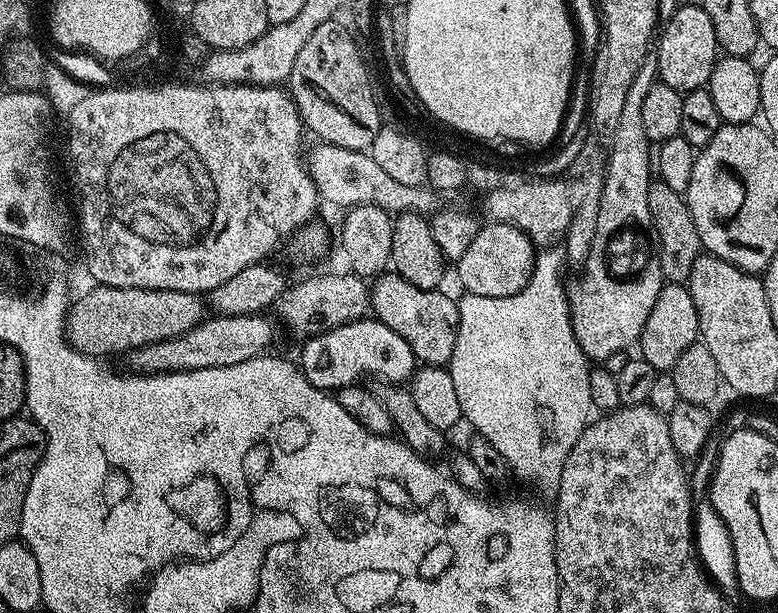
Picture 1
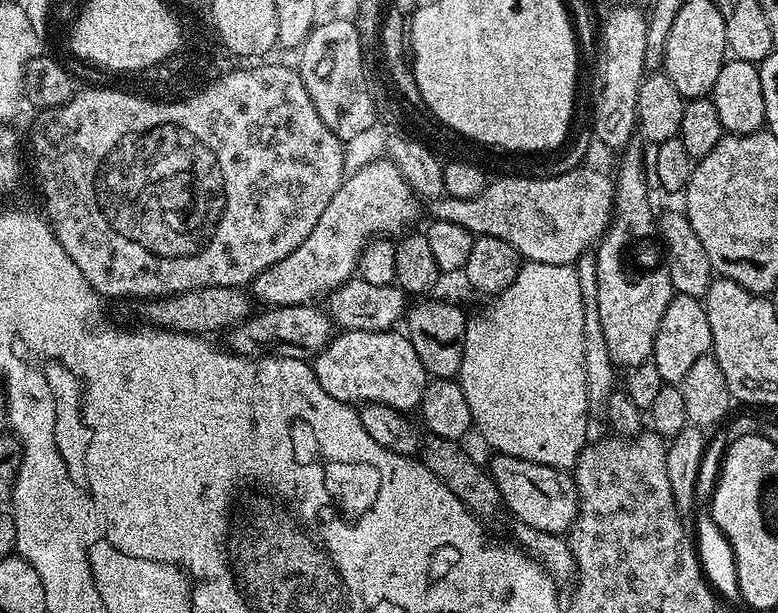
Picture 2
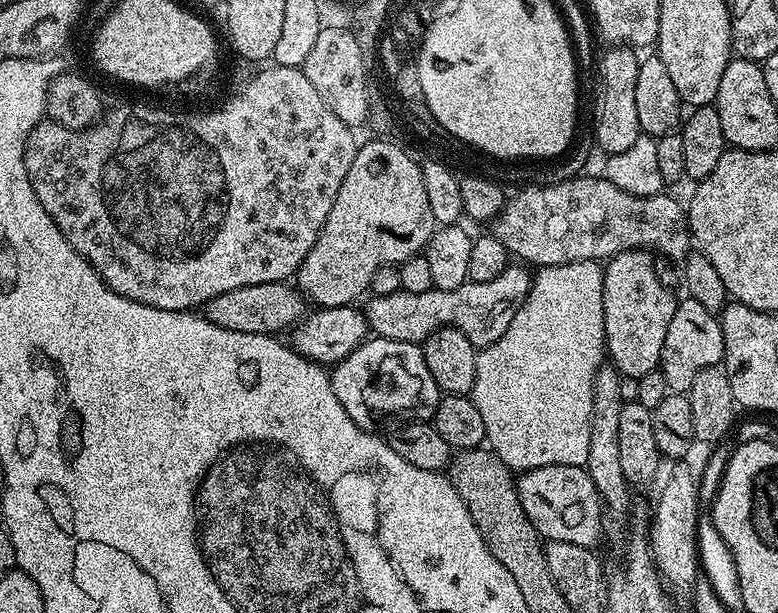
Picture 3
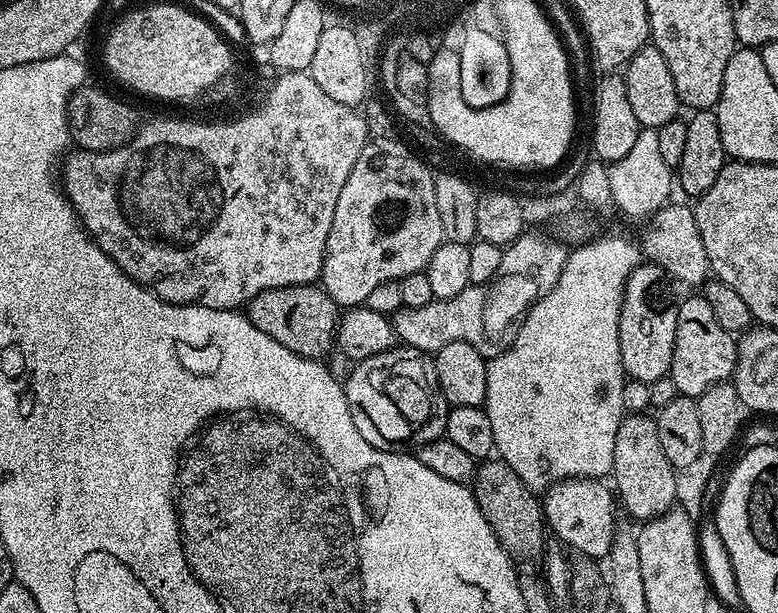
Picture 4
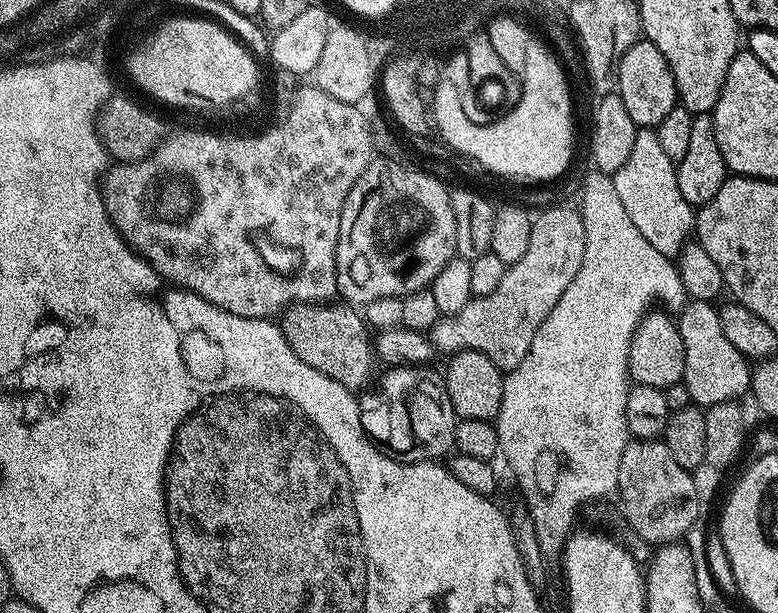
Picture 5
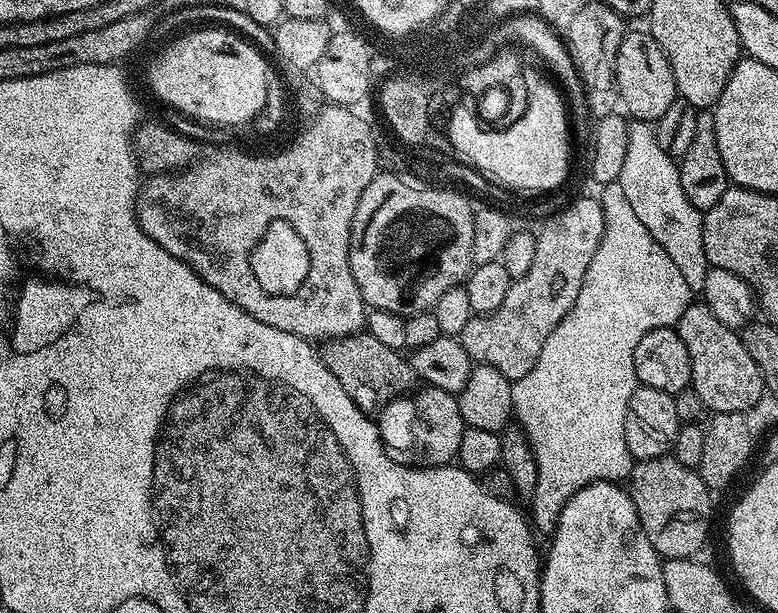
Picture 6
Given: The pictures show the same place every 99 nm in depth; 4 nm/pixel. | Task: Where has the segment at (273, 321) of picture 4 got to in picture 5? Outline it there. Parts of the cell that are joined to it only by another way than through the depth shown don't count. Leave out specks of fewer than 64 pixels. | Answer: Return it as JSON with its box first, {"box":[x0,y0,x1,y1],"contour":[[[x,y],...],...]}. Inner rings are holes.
{"box":[279,302,378,390],"contour":[[[344,302],[297,304],[284,309],[279,326],[286,342],[290,342],[290,350],[294,350],[306,366],[314,366],[314,370],[347,388],[364,390],[369,387],[373,379],[372,367],[378,364],[374,336],[355,307]]]}

